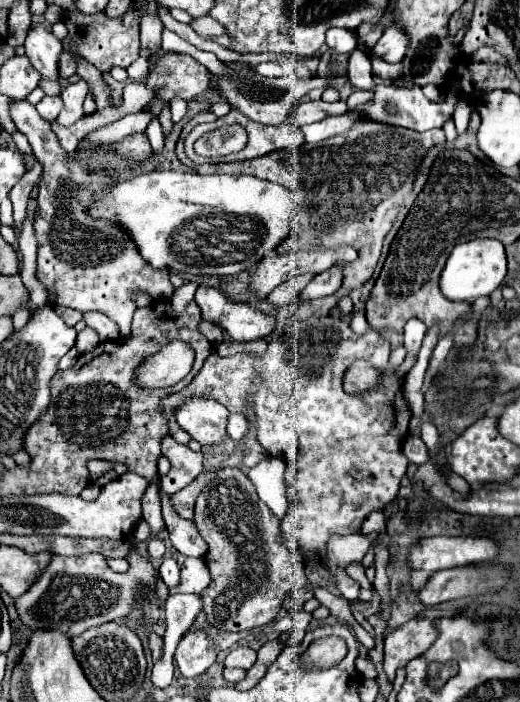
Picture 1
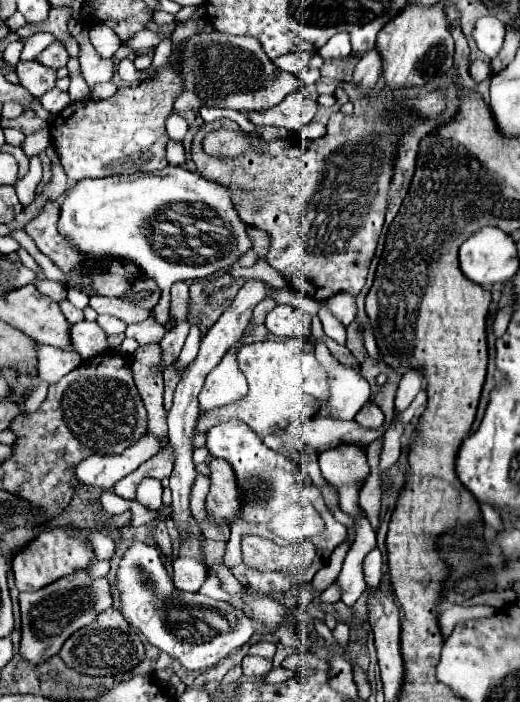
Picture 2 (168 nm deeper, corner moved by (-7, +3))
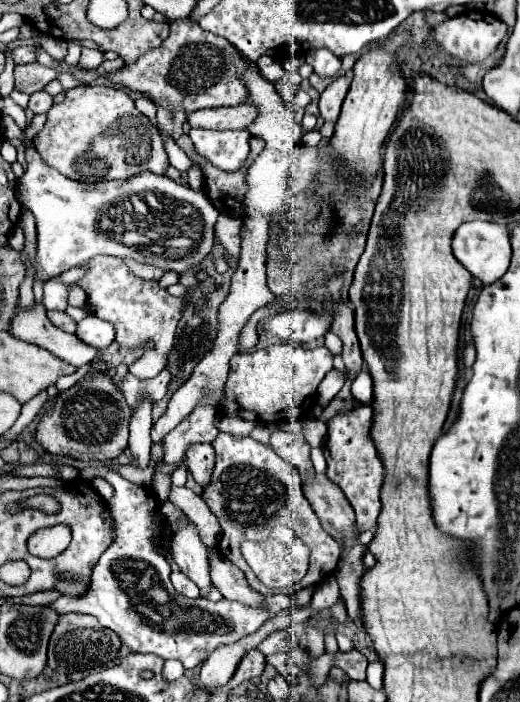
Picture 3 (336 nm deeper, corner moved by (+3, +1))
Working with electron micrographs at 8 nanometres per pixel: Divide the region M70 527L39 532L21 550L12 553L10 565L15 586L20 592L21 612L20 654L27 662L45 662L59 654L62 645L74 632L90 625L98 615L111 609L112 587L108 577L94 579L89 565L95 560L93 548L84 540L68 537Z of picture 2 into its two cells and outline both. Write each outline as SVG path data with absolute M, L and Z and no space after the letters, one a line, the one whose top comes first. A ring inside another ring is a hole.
M70 527L52 528L44 532L39 532L31 542L26 544L21 550L12 553L13 560L10 565L14 573L15 586L19 592L35 592L42 589L66 575L75 573L75 571L88 568L95 560L93 548L84 540L68 537L68 532L73 531Z
M84 568L66 575L38 591L20 592L19 605L21 612L20 654L27 662L45 662L49 657L59 654L62 645L74 632L90 625L98 615L111 609L112 587L108 577L94 579L90 569Z

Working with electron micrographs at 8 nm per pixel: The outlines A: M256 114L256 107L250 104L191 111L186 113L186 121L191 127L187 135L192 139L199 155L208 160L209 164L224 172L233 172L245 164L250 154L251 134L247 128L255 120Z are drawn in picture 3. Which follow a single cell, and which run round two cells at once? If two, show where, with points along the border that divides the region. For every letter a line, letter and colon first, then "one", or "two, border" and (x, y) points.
A: two, border (191, 128), (219, 129), (246, 128)

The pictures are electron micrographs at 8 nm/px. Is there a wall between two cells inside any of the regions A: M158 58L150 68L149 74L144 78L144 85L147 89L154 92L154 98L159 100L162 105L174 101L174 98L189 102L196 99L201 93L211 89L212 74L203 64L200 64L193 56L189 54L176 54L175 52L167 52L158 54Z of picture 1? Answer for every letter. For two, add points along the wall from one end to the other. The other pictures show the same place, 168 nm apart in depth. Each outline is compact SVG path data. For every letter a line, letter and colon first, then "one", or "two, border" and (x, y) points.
A: one

